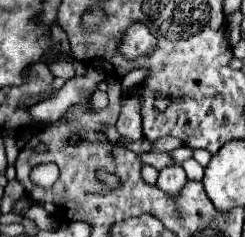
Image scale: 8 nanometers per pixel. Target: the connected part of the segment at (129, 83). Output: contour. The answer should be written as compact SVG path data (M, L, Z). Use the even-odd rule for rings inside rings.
M134 69L121 80L122 90L132 89L140 84L149 75L147 69Z

